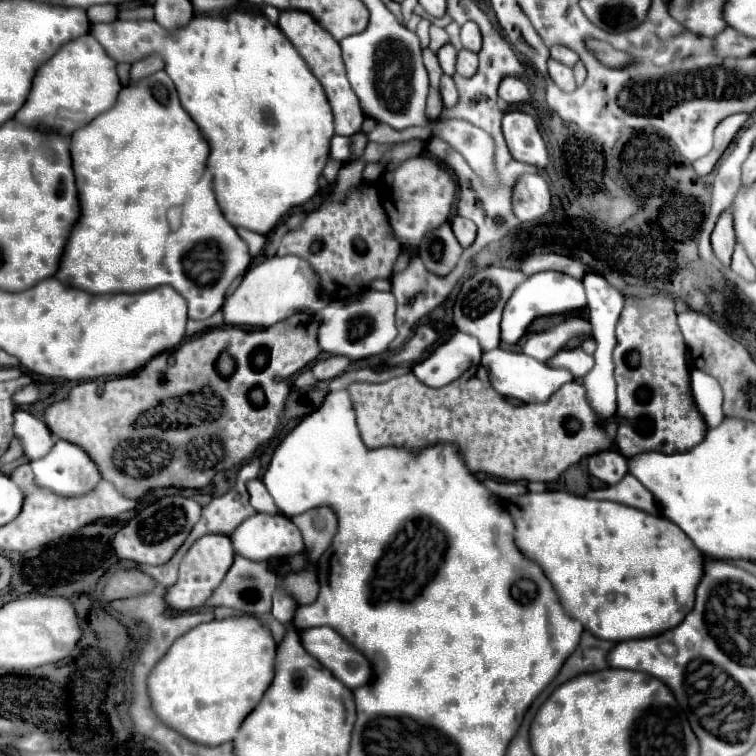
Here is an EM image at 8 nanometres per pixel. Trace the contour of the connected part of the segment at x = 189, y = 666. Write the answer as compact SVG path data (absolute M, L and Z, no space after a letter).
M231 616L225 620L213 620L207 624L199 624L195 630L177 638L171 650L163 656L163 660L153 668L149 676L149 696L155 714L179 734L187 734L193 742L203 746L219 746L231 742L253 708L261 702L263 694L271 686L275 676L275 654L277 642L271 630L261 624L255 616Z

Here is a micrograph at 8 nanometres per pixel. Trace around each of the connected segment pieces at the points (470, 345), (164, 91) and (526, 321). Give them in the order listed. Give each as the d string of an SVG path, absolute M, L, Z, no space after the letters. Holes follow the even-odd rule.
M457 332L445 344L437 346L429 358L415 364L413 374L425 386L441 388L457 380L471 366L481 364L481 354L483 350L477 338Z
M165 70L133 86L125 86L111 110L73 134L71 156L81 200L81 218L71 232L57 278L91 294L135 294L169 284L187 300L191 320L213 316L223 306L229 284L247 270L249 250L237 230L233 228L231 232L231 224L215 200L213 174L207 170L209 150L199 126L181 106L177 90ZM175 206L181 206L181 226L171 226L169 222L169 210Z
M539 272L529 276L527 282L523 282L515 294L509 298L505 312L503 312L503 322L501 322L501 340L507 344L515 344L527 330L527 326L539 318L539 316L551 316L551 314L567 314L567 312L579 312L587 308L587 296L585 296L585 286L583 280L571 278L567 274L559 272Z

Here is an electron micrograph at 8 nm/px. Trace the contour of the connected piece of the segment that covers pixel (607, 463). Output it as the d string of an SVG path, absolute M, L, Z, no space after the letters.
M615 450L593 454L589 458L589 474L605 484L617 484L627 474L627 458Z

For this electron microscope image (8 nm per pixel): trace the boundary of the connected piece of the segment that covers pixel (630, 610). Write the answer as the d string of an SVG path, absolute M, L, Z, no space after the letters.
M549 490L543 494L529 492L525 506L507 502L507 510L515 516L515 540L519 550L543 568L563 608L597 638L623 642L657 636L677 626L693 608L695 588L703 576L703 554L695 548L691 538L665 516L653 516L619 502L589 500L587 493L581 497Z

